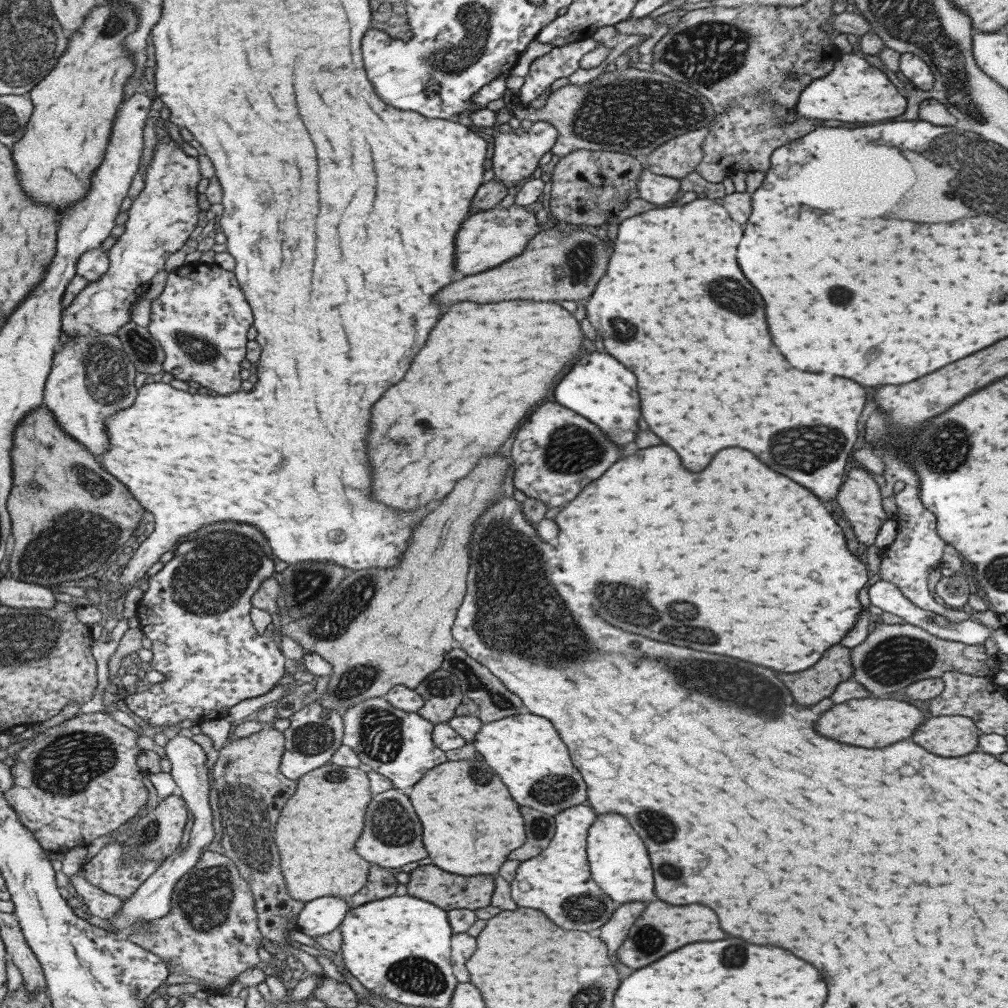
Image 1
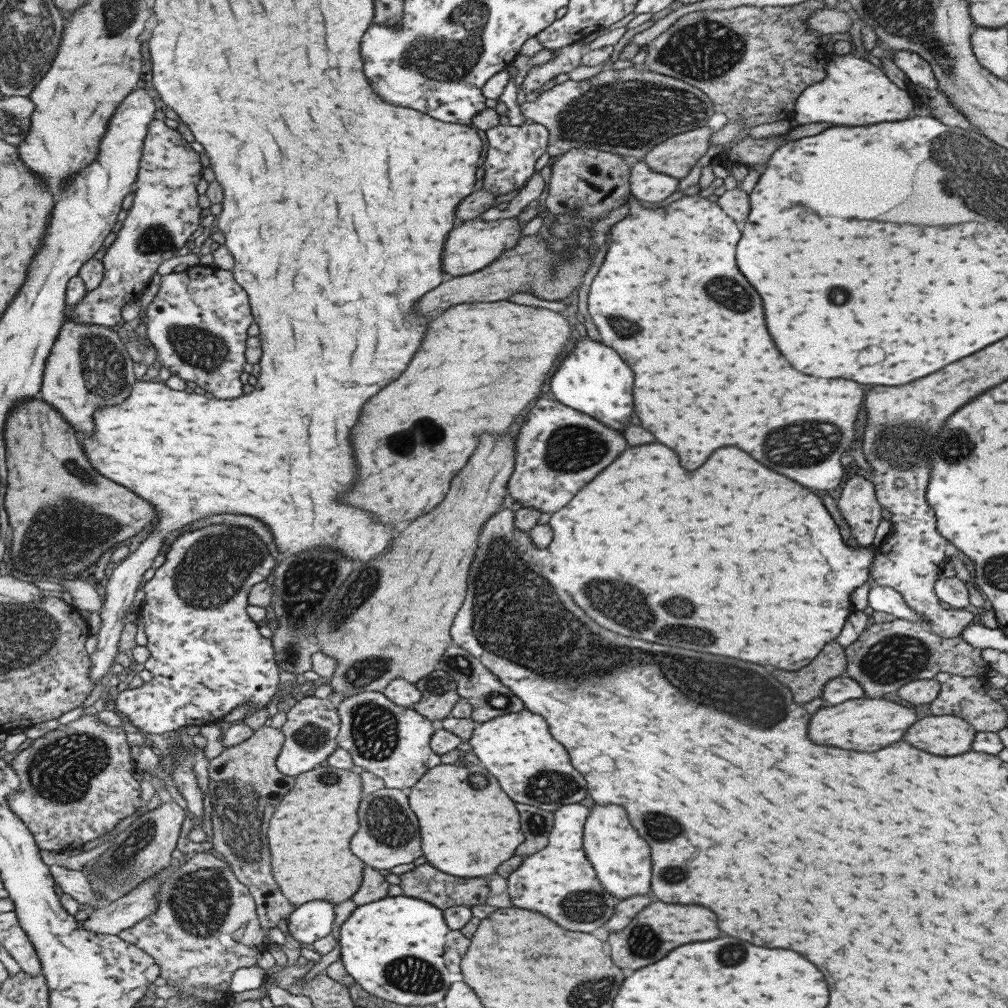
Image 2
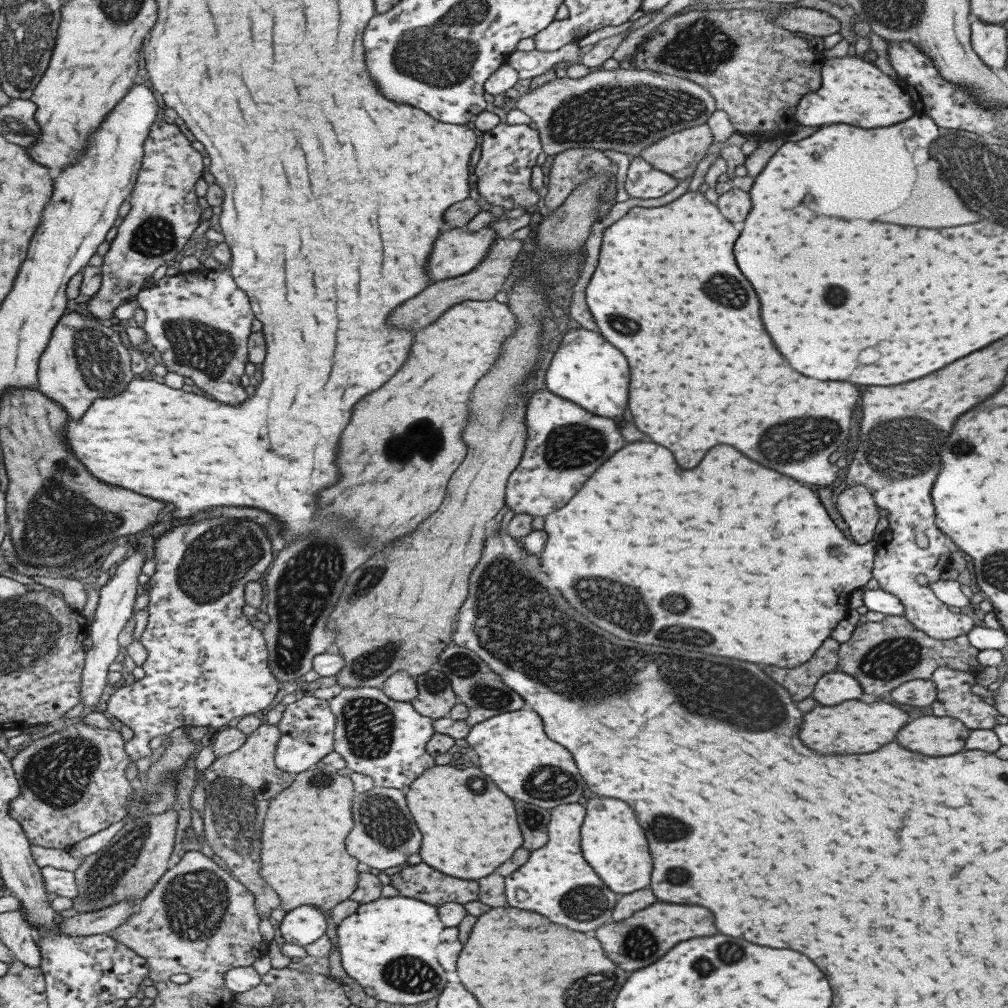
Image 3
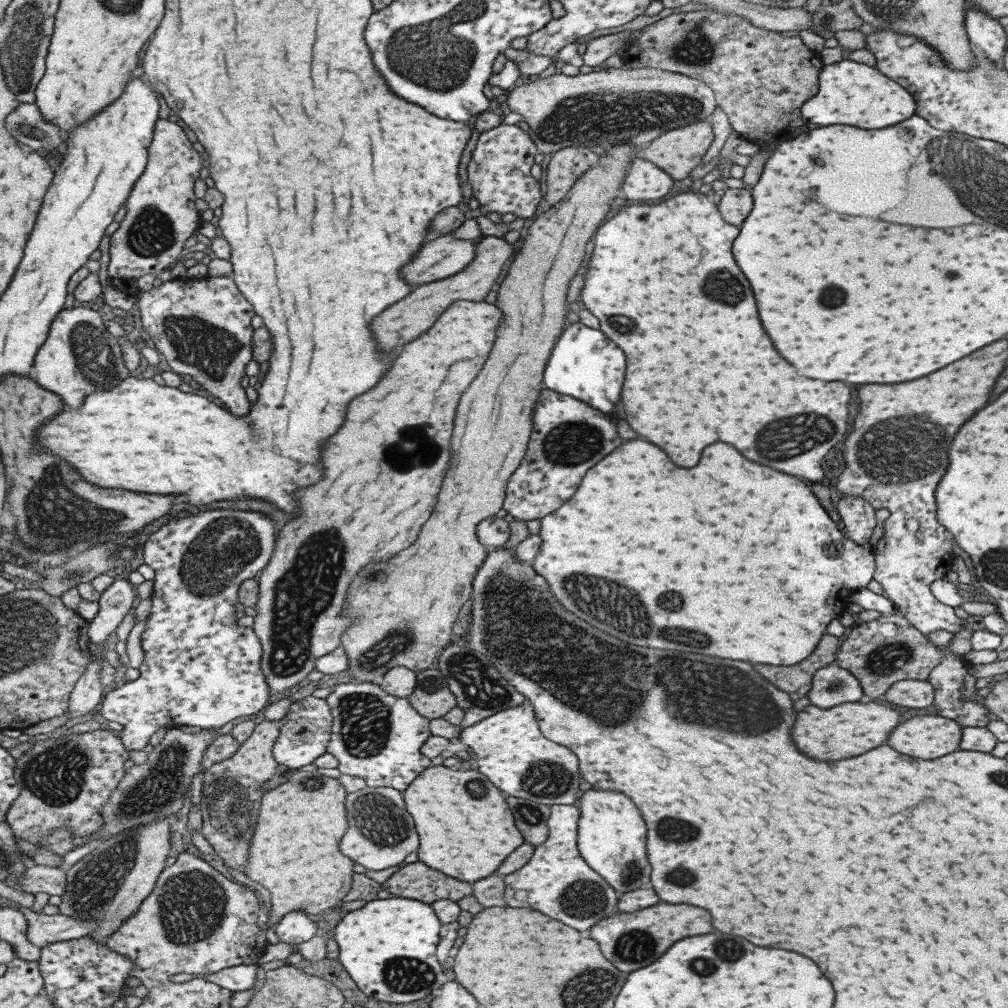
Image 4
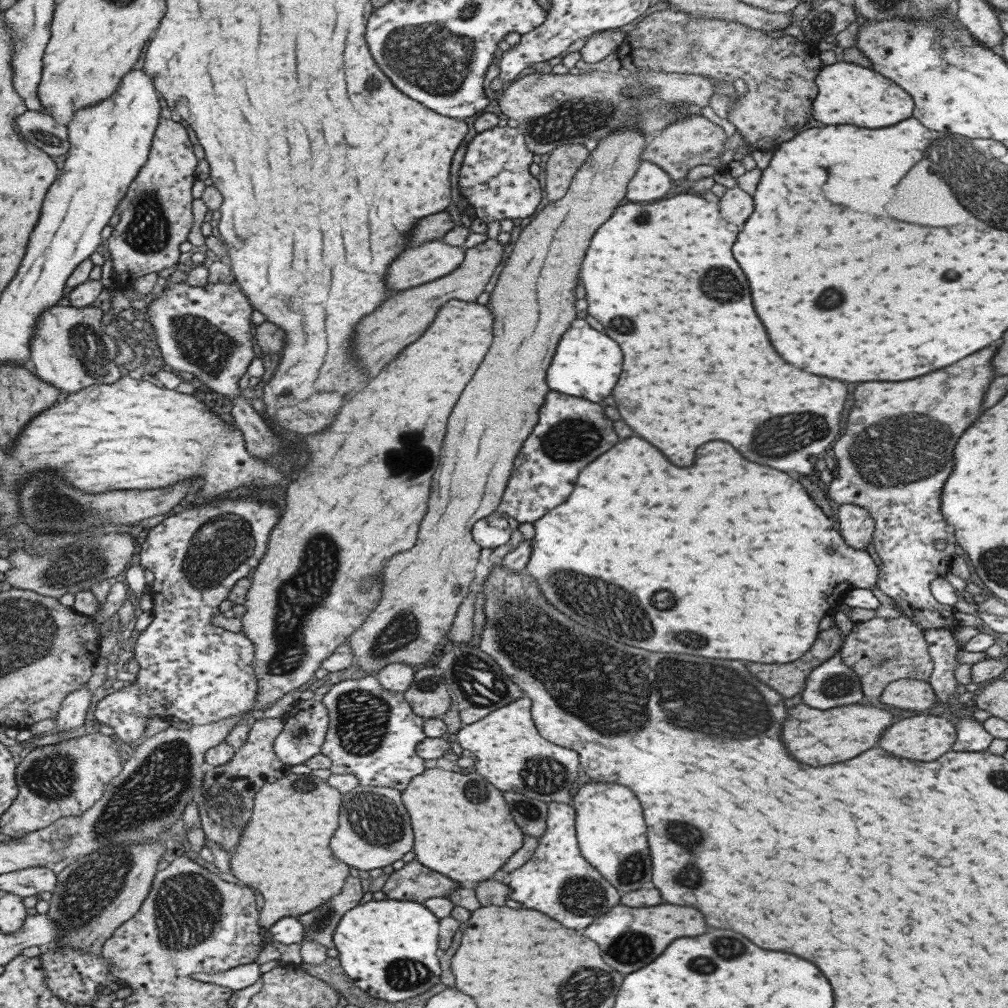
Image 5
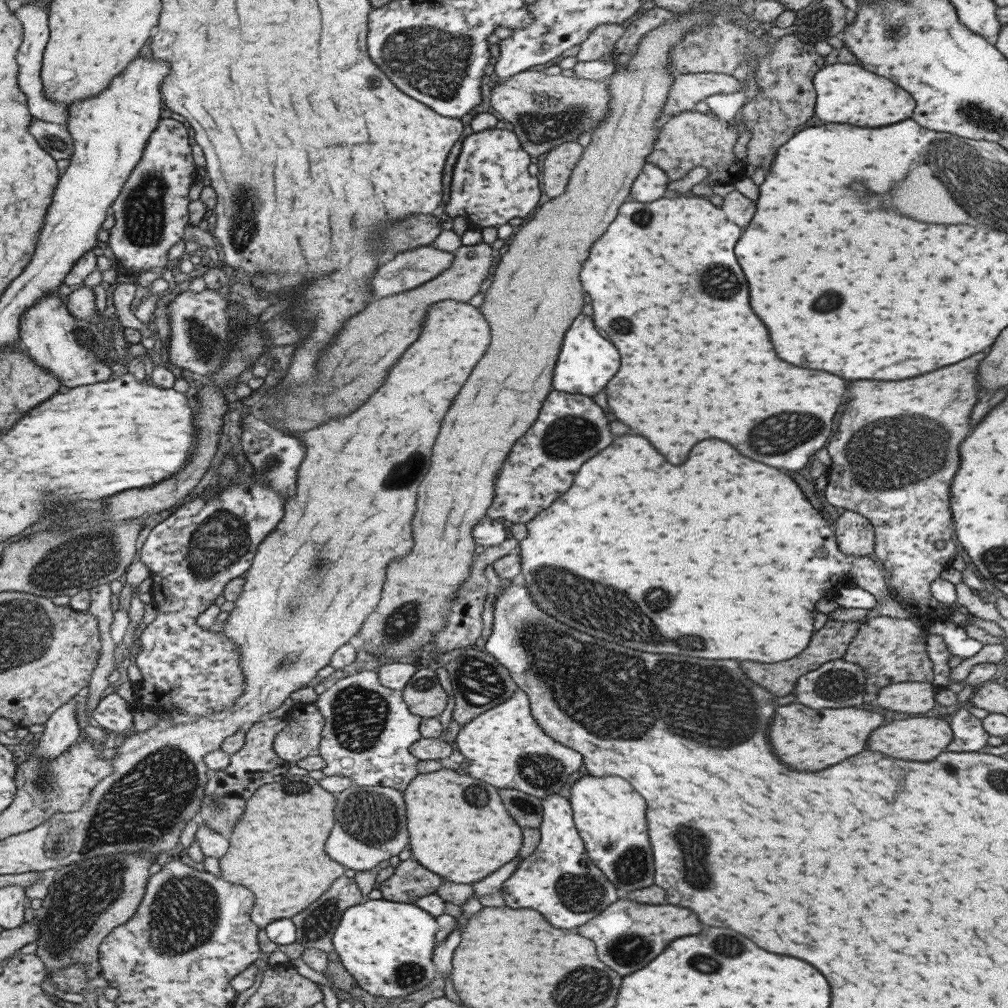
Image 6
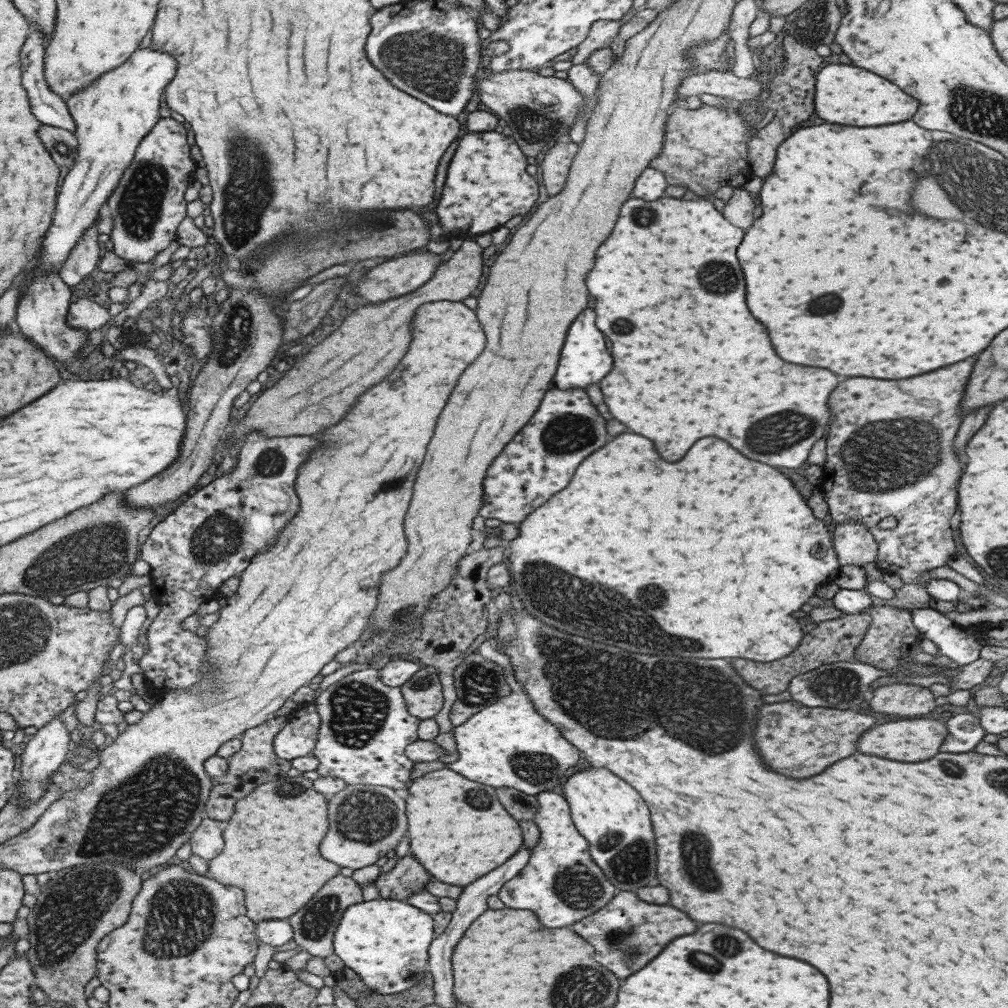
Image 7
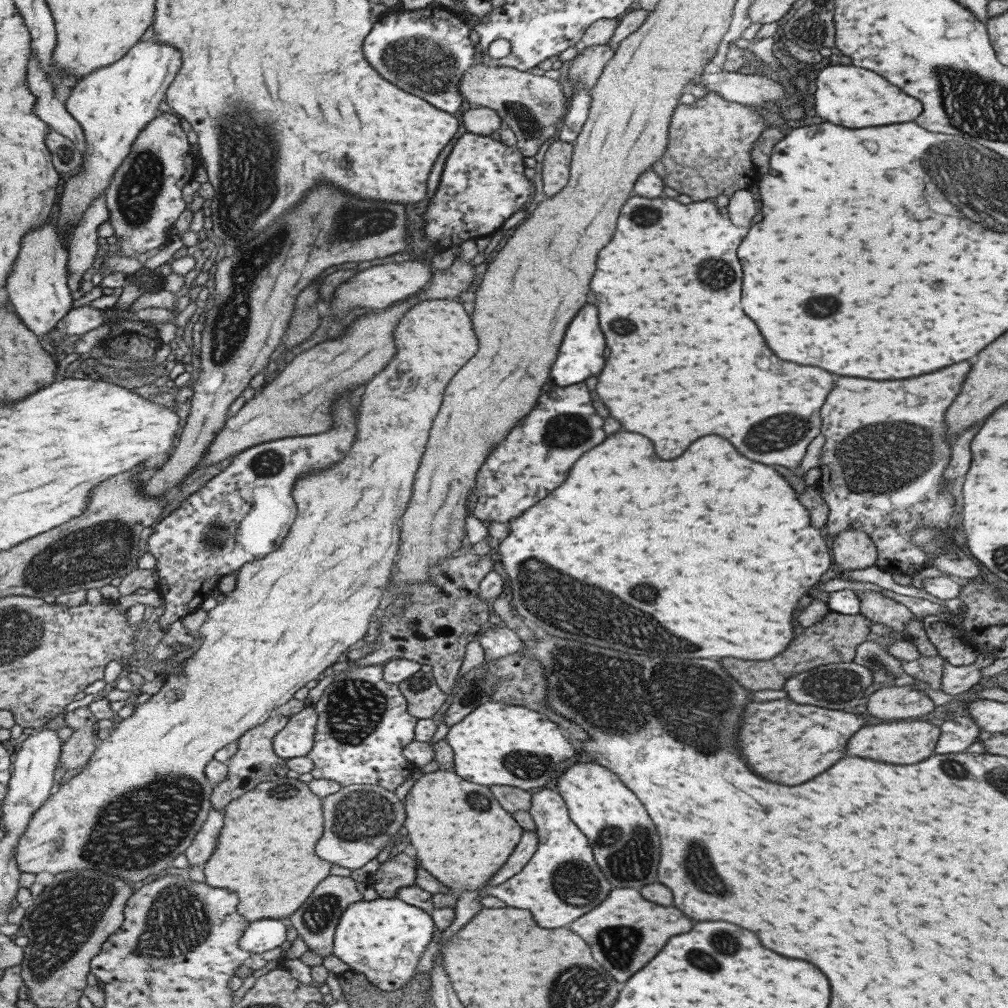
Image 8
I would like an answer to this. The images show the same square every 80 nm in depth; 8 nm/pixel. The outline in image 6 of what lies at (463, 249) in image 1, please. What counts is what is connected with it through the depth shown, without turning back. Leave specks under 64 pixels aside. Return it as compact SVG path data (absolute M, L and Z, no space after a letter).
M429 245L397 253L393 260L385 262L372 274L370 294L373 298L383 298L383 296L391 296L391 294L401 293L422 285L424 282L435 278L436 274L442 273L451 264L452 258L453 252L437 250Z

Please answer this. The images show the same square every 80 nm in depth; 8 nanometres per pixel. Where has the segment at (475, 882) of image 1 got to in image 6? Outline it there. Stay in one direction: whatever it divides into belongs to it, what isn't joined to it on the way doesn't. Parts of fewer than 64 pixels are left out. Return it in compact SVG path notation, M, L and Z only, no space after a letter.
M414 859L403 860L394 867L393 873L378 887L381 899L391 902L413 902L417 898L434 893L445 881L440 876L423 870Z

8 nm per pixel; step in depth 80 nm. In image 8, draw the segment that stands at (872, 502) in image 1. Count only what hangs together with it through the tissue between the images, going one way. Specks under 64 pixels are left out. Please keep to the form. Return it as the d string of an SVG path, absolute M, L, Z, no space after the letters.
M842 530L831 542L831 556L841 570L865 570L877 560L875 545L860 530Z

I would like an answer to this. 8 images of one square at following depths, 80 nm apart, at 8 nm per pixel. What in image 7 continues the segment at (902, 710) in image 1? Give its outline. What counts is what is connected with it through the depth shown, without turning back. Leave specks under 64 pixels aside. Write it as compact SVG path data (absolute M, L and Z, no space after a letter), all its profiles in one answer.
M793 699L761 705L761 710L765 710L765 716L755 718L755 750L769 770L775 770L777 774L789 778L815 776L829 764L837 762L837 754L839 758L849 756L855 750L857 736L875 724L871 716L851 712L851 709L808 707Z

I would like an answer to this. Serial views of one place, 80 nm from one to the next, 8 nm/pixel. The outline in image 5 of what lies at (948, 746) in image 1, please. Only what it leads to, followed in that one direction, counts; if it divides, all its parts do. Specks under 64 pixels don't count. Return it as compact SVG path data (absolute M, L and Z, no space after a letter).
M913 715L911 718L903 718L903 720L891 724L887 730L883 730L877 746L899 758L931 762L937 756L945 754L955 739L956 730L953 721L945 715Z

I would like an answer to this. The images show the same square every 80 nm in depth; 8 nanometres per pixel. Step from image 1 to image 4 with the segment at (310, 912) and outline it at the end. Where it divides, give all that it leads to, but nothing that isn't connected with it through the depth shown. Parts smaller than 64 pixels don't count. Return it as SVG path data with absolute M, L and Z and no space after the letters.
M302 910L284 914L279 922L275 923L274 929L279 941L295 945L309 940L315 935L315 931L316 924L314 924L310 915L305 914Z

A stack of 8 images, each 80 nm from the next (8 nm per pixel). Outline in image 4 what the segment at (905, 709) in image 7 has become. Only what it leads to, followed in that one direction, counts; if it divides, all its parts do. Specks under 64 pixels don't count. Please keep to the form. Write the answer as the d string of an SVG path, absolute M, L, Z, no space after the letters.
M902 680L891 684L884 692L887 702L905 708L927 708L934 699L933 687L926 680Z

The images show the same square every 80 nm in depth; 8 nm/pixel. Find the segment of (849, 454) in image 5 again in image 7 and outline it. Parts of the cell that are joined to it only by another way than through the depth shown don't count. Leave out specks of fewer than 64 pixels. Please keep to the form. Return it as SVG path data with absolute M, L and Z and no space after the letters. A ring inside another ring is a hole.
M967 358L963 362L943 366L937 372L915 378L903 378L899 382L875 380L875 378L845 378L843 382L839 382L835 394L831 394L827 402L829 408L829 424L825 430L827 446L818 489L828 506L829 516L835 525L846 520L854 520L866 526L877 545L874 560L877 562L876 567L881 568L881 571L883 568L889 570L891 576L899 574L902 580L907 578L907 570L911 580L911 574L939 568L955 553L955 542L949 522L957 506L955 486L961 474L961 462L953 454L953 438L963 416L959 414L957 406L963 396L963 386L973 368L973 362L975 358ZM885 516L896 518L897 525L893 529L881 529L877 526L879 520Z

